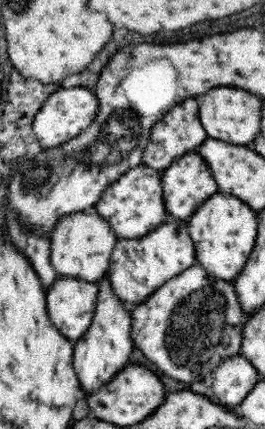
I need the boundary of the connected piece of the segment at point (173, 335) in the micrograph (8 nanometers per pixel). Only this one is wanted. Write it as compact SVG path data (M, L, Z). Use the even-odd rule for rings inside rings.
M195 265L189 267L187 271L183 271L179 275L173 277L164 283L151 297L147 297L145 299L145 303L143 305L139 305L139 307L135 307L134 311L131 312L131 339L134 341L134 347L137 349L141 349L143 353L145 353L145 357L147 359L151 359L163 373L167 373L169 377L173 377L177 381L185 381L185 383L191 383L191 381L201 381L203 377L207 377L207 381L210 379L210 375L212 371L227 358L240 355L240 347L242 346L242 333L243 333L243 325L245 312L241 309L241 306L238 302L238 297L234 287L231 284L231 281L217 279L217 277L209 275L205 269L201 269L201 266Z

